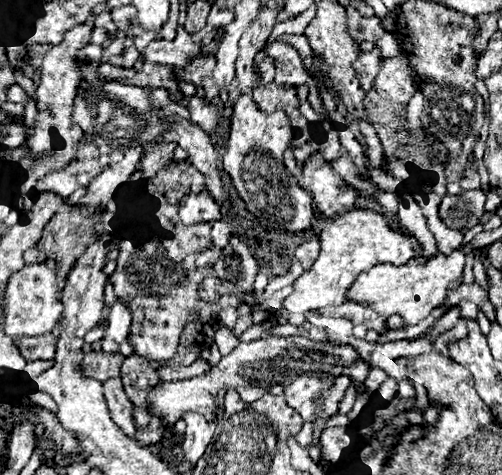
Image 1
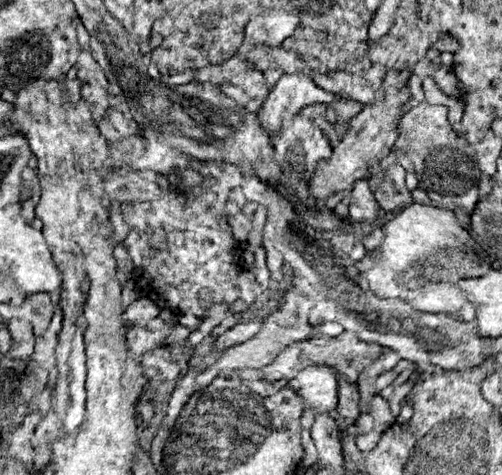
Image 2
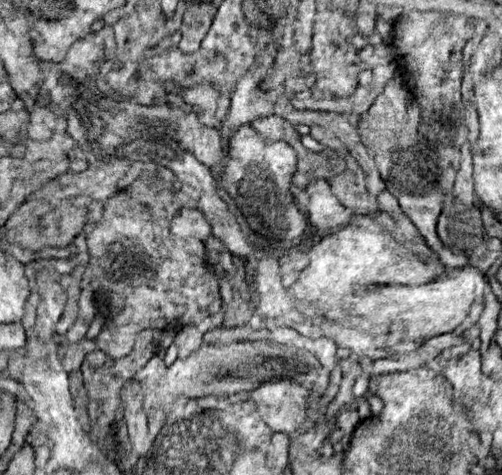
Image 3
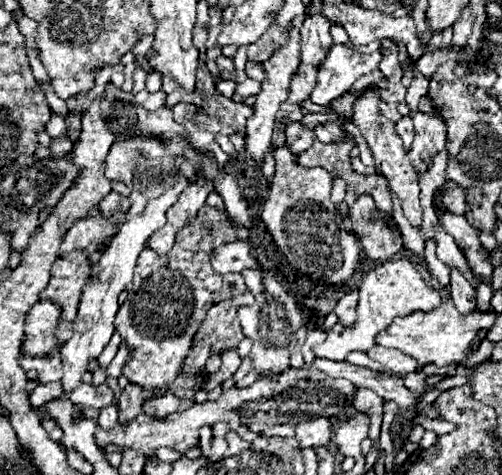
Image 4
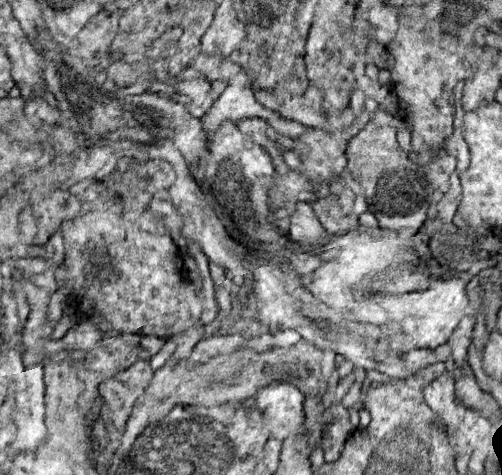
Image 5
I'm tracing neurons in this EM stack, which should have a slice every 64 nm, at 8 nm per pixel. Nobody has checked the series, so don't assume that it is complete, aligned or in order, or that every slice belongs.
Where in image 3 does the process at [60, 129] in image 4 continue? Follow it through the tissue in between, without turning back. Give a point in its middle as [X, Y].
[41, 126]

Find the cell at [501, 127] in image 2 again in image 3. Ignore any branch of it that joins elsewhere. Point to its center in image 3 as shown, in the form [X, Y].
[473, 119]

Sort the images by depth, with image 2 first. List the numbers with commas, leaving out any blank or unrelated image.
2, 5, 3, 1, 4

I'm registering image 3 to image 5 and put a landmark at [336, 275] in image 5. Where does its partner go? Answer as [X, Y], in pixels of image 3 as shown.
[333, 269]

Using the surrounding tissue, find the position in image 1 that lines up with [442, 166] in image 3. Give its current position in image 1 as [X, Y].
[453, 148]

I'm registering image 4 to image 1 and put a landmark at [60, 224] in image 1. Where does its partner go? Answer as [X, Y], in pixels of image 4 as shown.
[70, 260]

